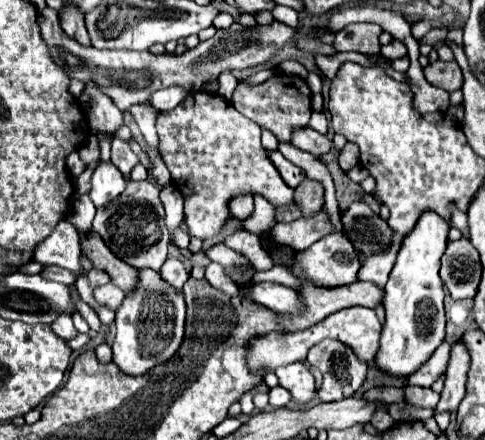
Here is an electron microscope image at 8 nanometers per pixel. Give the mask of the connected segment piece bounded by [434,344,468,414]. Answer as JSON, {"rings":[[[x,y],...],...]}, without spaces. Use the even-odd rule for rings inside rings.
{"rings":[[[456,344],[452,350],[452,358],[448,364],[444,390],[440,394],[440,402],[436,406],[438,412],[456,412],[458,404],[464,398],[464,384],[466,384],[466,372],[468,372],[468,352],[462,344]]]}

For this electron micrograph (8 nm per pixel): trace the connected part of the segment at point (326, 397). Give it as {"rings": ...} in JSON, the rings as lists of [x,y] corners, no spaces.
{"rings":[[[322,340],[314,344],[308,352],[308,362],[316,366],[324,382],[318,388],[318,398],[322,402],[336,402],[354,396],[366,380],[368,364],[358,360],[350,346],[338,340]]]}

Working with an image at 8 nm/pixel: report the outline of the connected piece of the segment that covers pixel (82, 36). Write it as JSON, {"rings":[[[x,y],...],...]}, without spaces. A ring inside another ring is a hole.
{"rings":[[[66,2],[64,8],[58,10],[58,18],[60,18],[60,28],[70,38],[74,38],[76,42],[80,42],[84,46],[90,46],[90,38],[88,38],[86,26],[84,26],[84,14],[80,8],[76,8],[72,2]]]}

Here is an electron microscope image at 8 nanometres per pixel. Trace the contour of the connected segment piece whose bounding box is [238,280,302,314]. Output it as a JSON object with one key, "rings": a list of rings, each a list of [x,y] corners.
{"rings":[[[240,282],[238,284],[240,290],[244,290],[254,302],[264,304],[276,312],[300,312],[302,310],[302,302],[298,298],[298,294],[282,284],[274,284],[274,282]]]}

